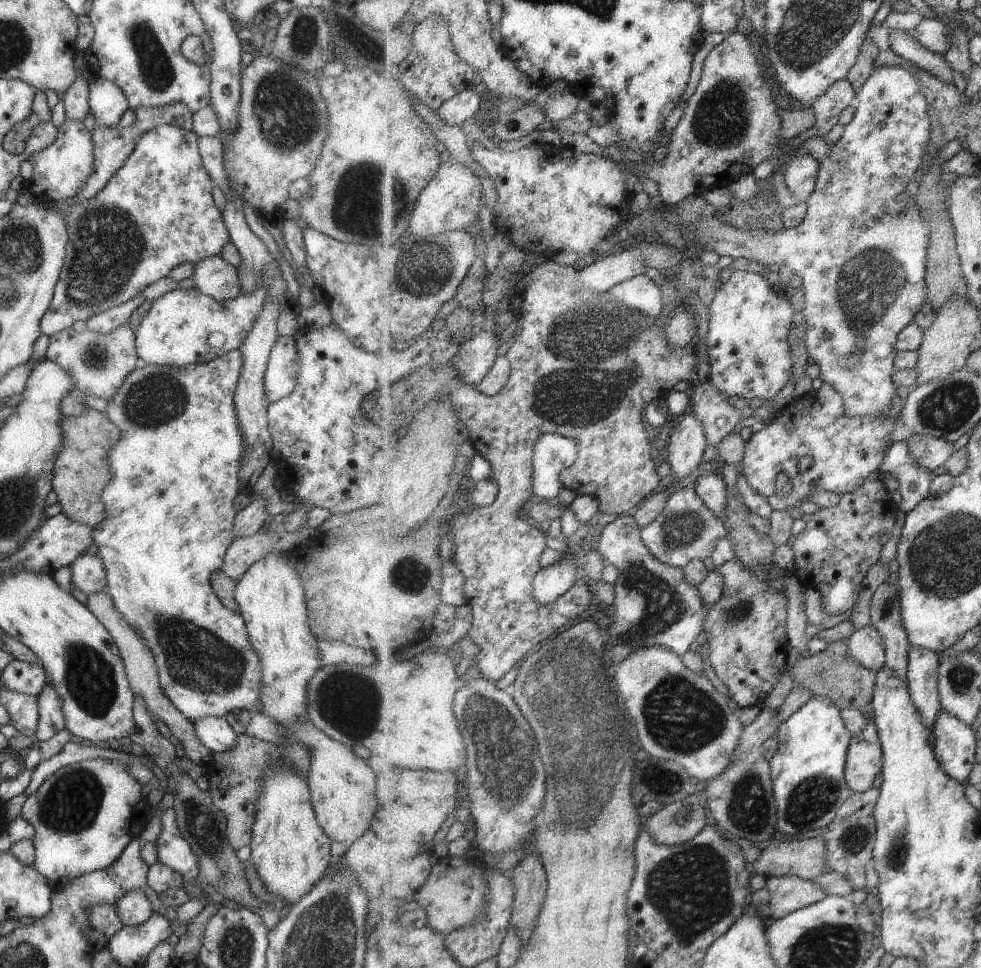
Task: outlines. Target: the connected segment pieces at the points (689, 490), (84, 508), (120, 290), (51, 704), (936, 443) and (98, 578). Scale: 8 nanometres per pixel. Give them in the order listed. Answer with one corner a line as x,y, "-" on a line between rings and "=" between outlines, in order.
687,486
669,496
667,506
651,524
641,529
641,536
657,558
685,568
695,558
707,560
714,553
718,542
726,539
729,534
724,522
705,504
694,486
=
90,408
85,409
79,416
64,417
60,428
62,446
52,470
52,490
58,498
61,512
69,520
93,528
106,515
100,494
110,479
108,452
119,440
120,430
105,413
=
165,123
141,133
134,144
131,154
129,154
125,162
122,162
122,165
111,175
111,178
105,183
105,186
102,186
101,190
98,190
97,194
94,194
91,198
73,203
68,206
68,209
64,210
63,218
66,224
68,239
64,246
63,262
57,277
57,282
55,282
52,290
49,306
40,318
39,330
41,331
41,335
51,336
60,330
69,328
75,321
86,321
91,315
96,315
97,313
129,300
135,295
139,295
140,292
152,282
167,277
169,271
178,264
184,262
192,262
195,264
202,258
220,253
220,250
223,249
223,244
229,241
230,238
222,221
222,213
213,203
211,187
214,185
214,182
203,166
196,138
197,136
193,131
=
49,681
44,684
36,697
38,698
38,721
34,737
38,741
44,741
64,728
65,719
61,699
=
929,435
911,436
908,440
910,451
914,459
927,470
938,473
943,464
953,456
955,444
945,439
938,439
=
81,553
70,564
70,582
86,595
103,590
106,574
101,559
97,555

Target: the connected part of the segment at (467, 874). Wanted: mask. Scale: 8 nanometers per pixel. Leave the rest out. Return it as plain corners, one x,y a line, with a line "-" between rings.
449,857
447,862
439,862
436,860
433,865
433,870
429,875
428,881
416,892
415,905
423,908
428,914
428,925
433,927
433,930
439,931
441,934
447,936
453,930
472,925
481,913
486,911
486,904
488,903
488,885
484,878
485,865
471,864
465,862
463,858

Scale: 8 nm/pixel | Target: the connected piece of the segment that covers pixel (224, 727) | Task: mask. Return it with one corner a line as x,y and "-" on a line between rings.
201,717
193,722
196,737
212,753
224,753
236,745
237,735
224,717

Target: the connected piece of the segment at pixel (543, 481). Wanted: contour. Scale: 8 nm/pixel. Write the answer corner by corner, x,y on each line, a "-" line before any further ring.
557,432
543,434
533,450
534,494
549,501
565,490
563,470
569,468
578,457
578,444

